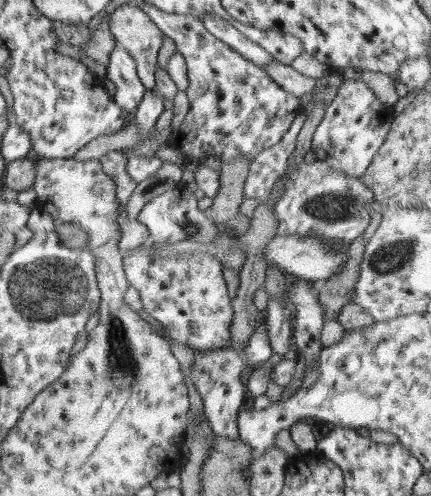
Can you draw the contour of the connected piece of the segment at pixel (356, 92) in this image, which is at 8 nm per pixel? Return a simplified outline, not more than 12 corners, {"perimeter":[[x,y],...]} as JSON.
{"perimeter":[[344,79],[313,134],[317,160],[362,177],[394,117]]}

